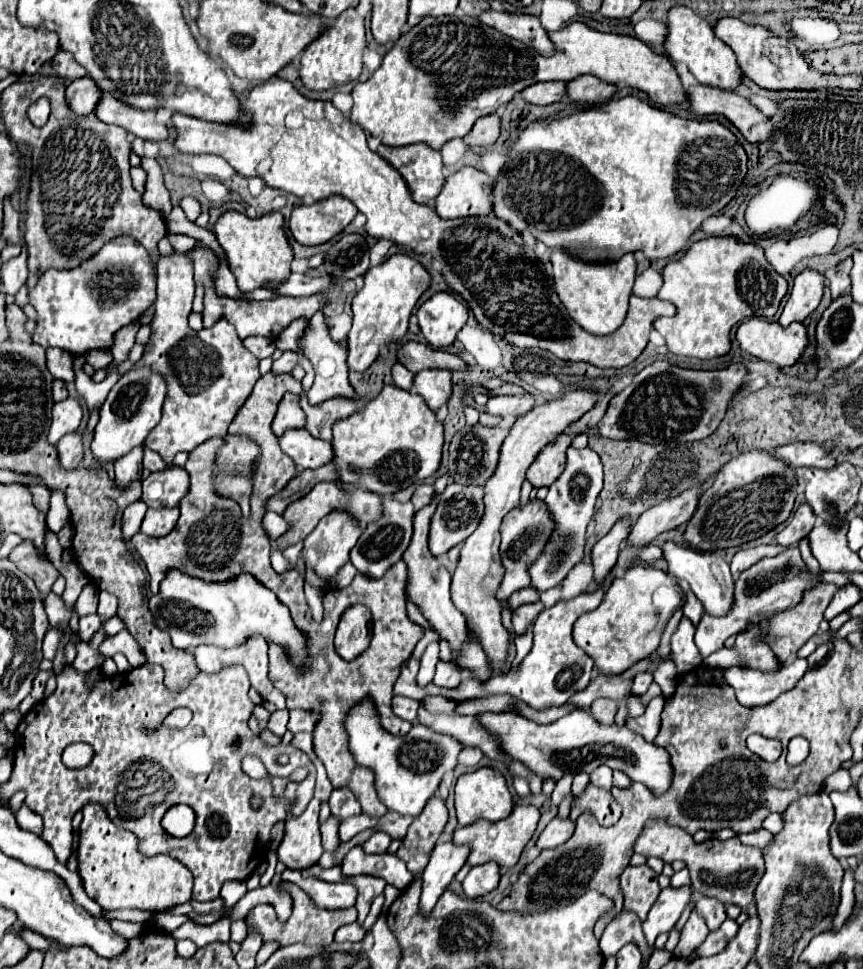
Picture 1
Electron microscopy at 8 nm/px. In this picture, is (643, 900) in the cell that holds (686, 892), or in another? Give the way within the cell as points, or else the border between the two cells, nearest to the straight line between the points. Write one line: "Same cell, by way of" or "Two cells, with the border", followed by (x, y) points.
Two cells, with the border (642, 922), (647, 918), (647, 915), (649, 914), (651, 907), (653, 907), (655, 901), (657, 901), (657, 899), (659, 898), (662, 889)

